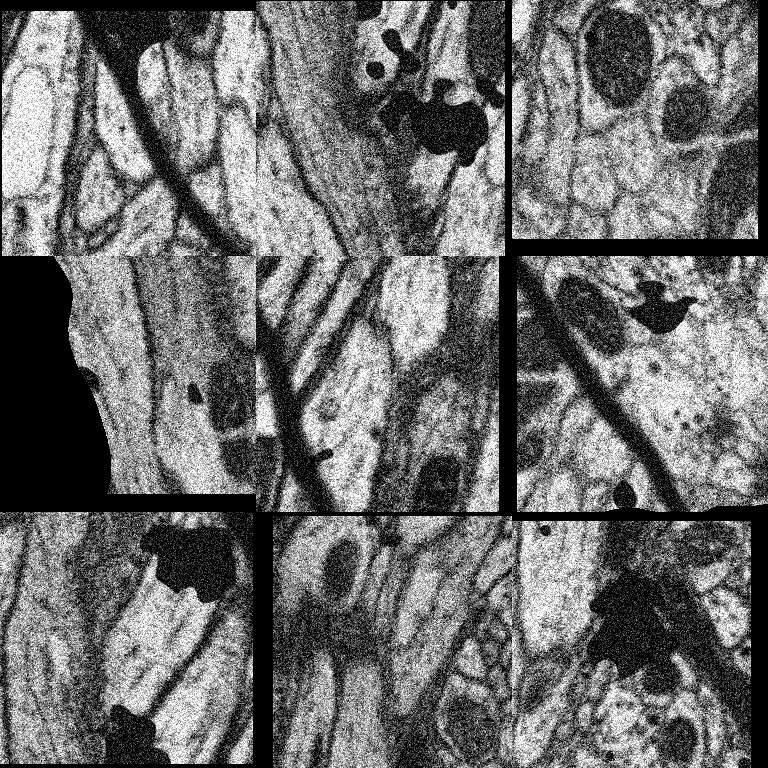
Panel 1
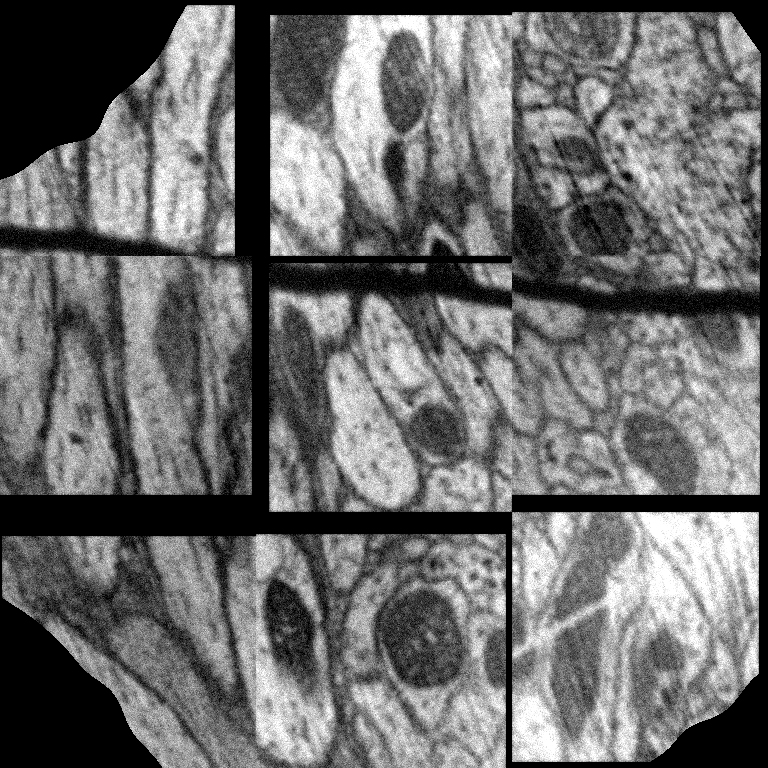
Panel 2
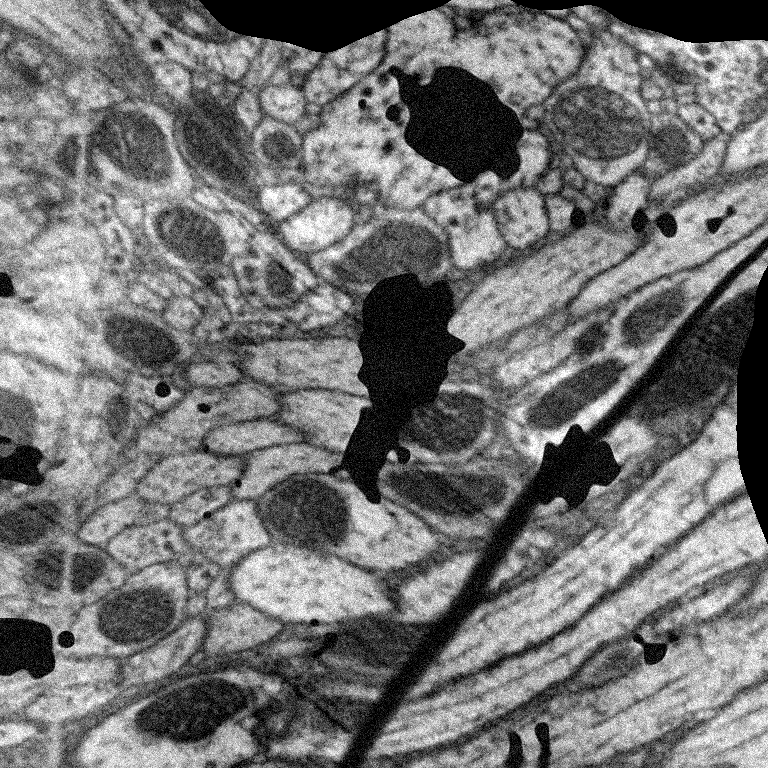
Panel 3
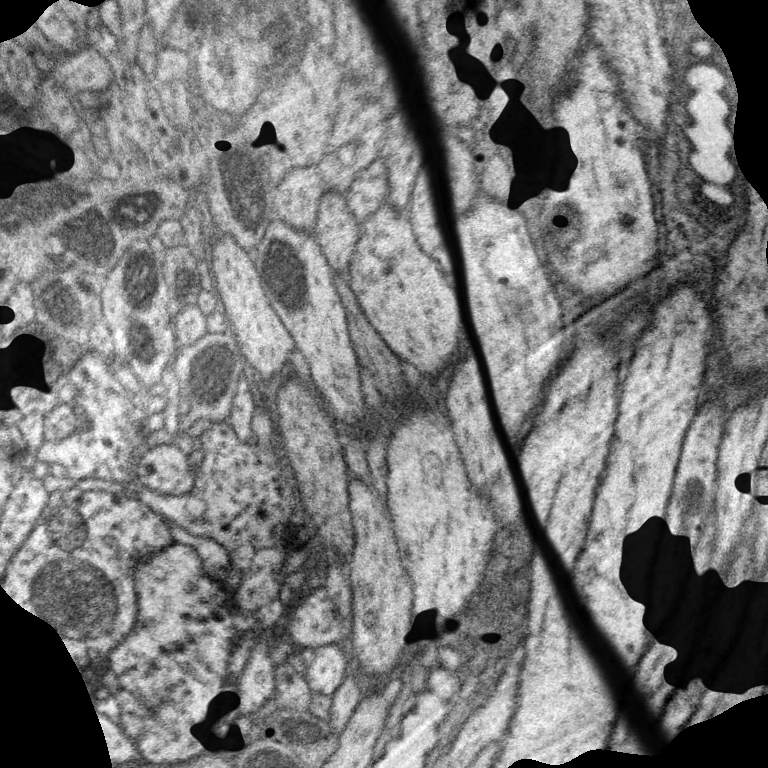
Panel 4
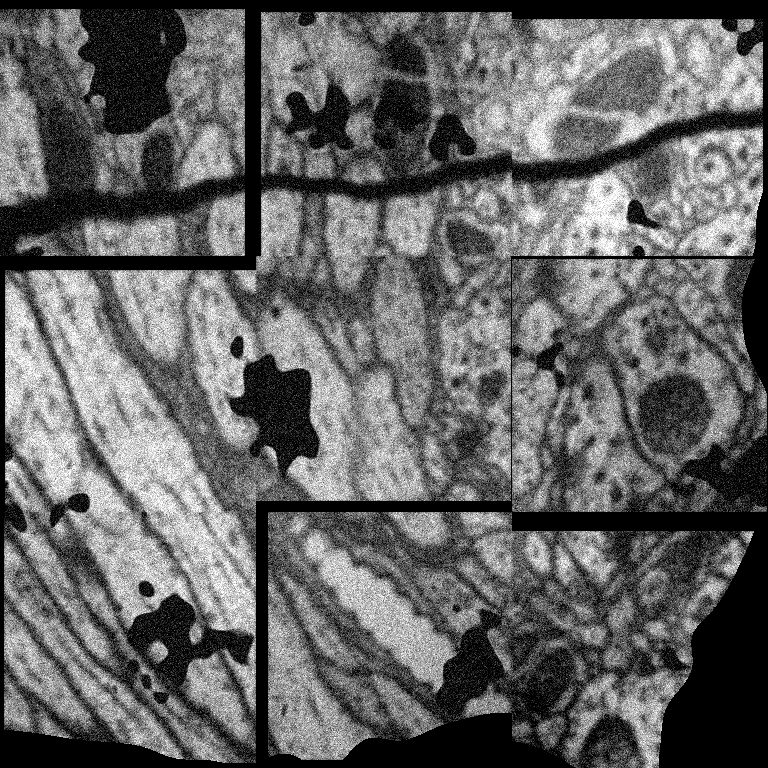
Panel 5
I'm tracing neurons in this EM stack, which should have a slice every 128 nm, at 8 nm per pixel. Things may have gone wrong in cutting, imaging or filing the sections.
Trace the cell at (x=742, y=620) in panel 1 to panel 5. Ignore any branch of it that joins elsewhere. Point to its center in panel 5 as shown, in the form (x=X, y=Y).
(x=542, y=330)

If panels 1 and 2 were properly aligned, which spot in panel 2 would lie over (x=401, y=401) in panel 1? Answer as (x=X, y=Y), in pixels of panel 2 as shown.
(x=327, y=222)

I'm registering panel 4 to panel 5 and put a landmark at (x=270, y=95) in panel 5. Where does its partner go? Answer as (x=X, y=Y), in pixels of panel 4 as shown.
(x=392, y=113)

